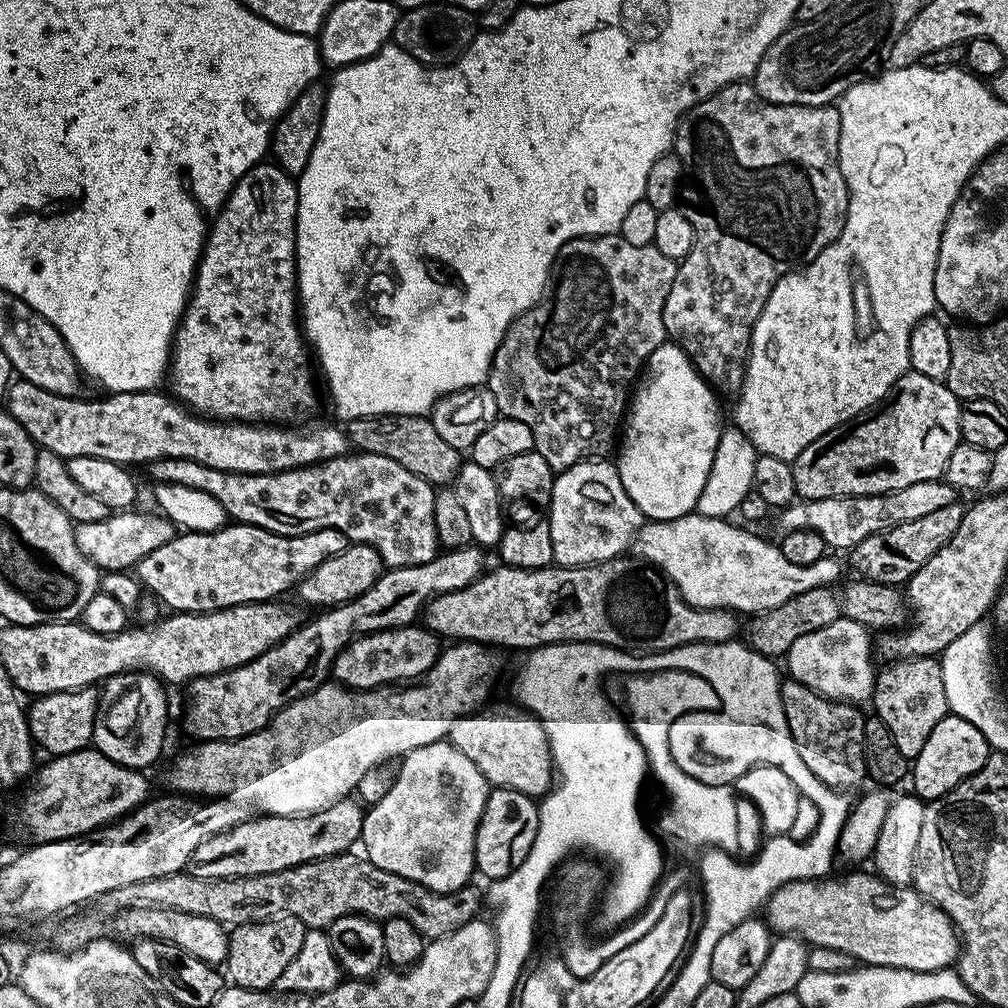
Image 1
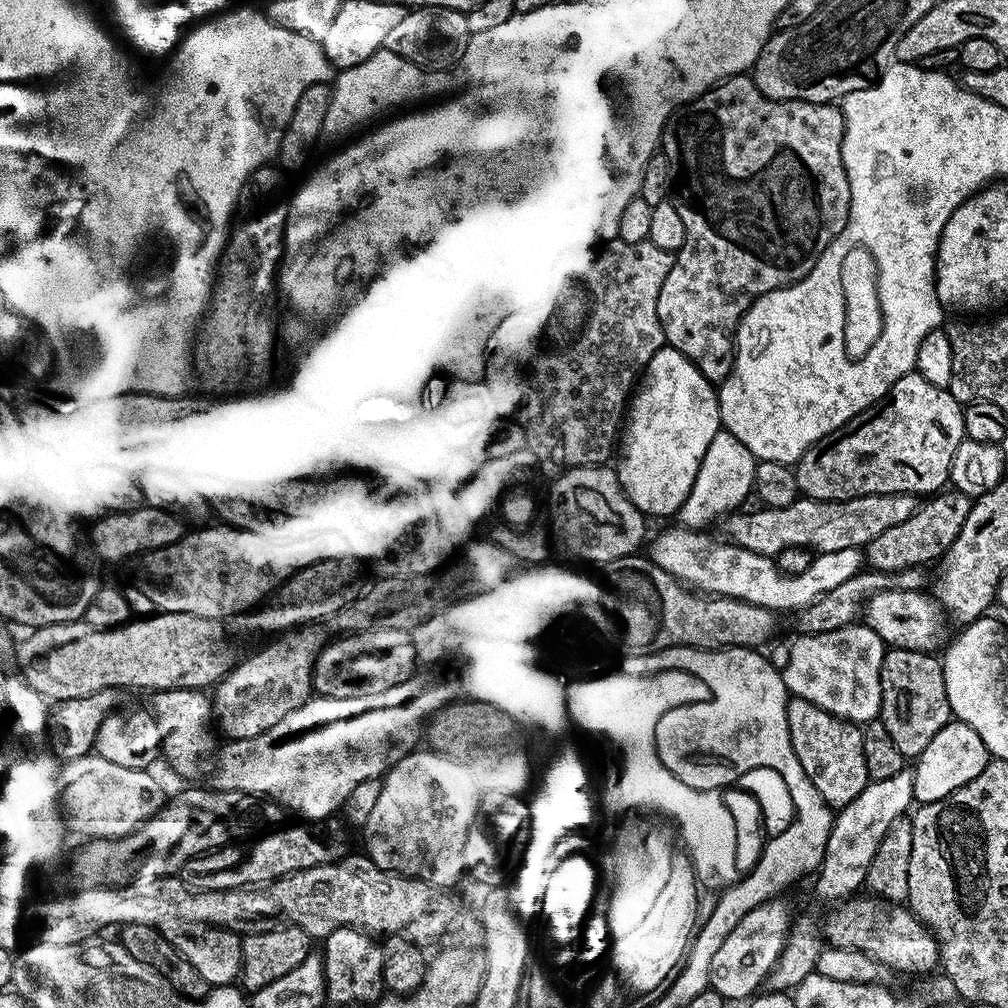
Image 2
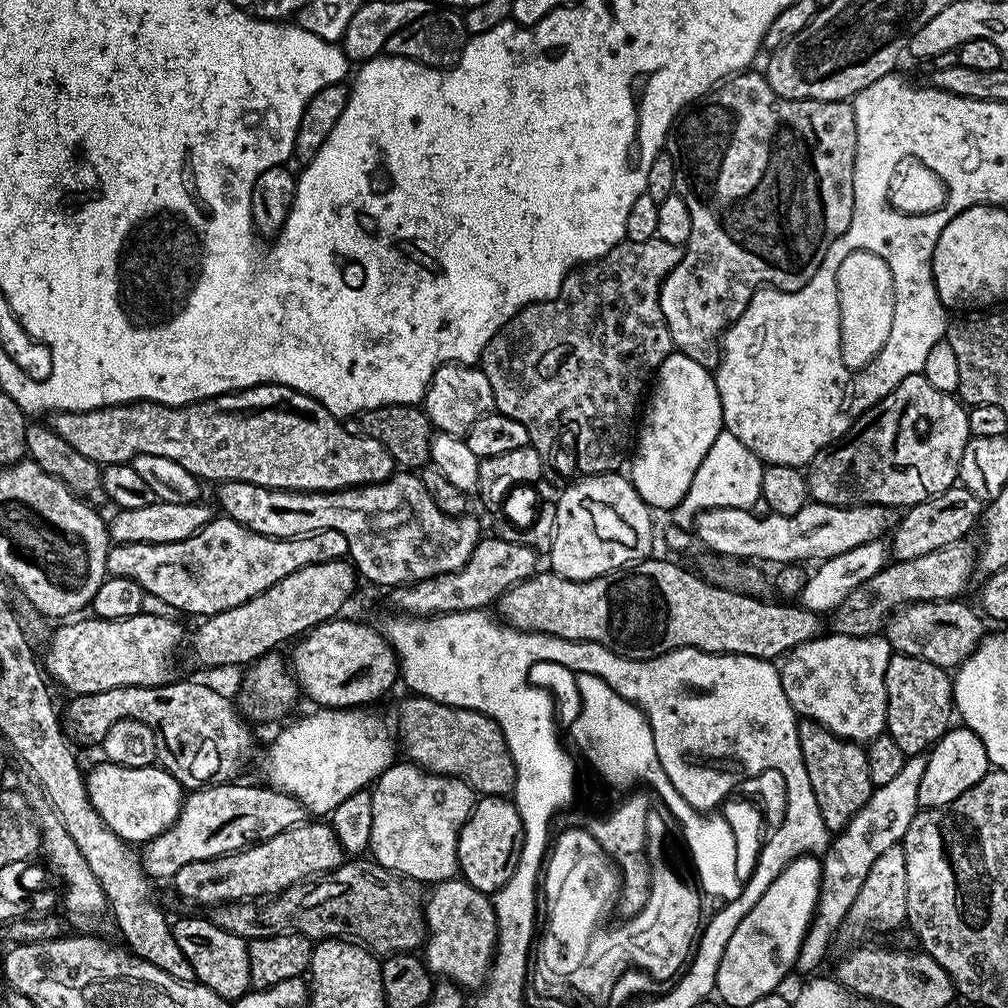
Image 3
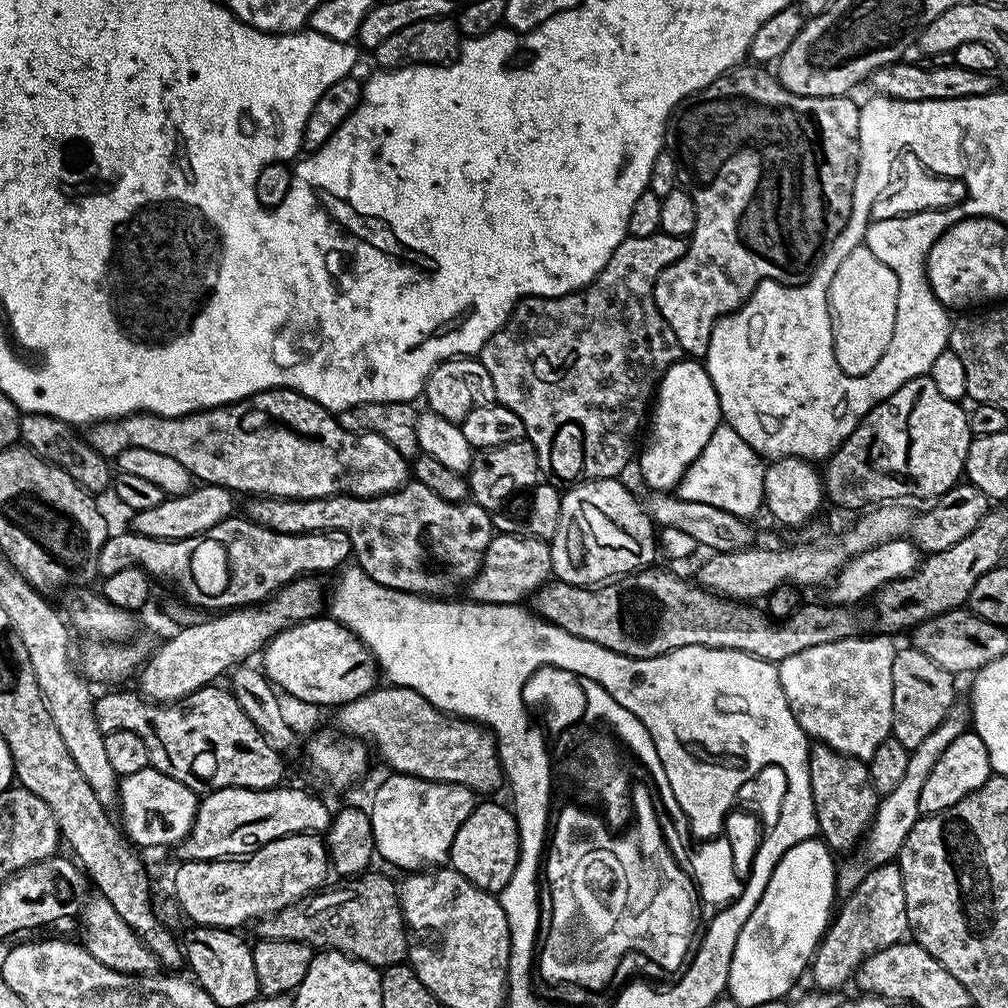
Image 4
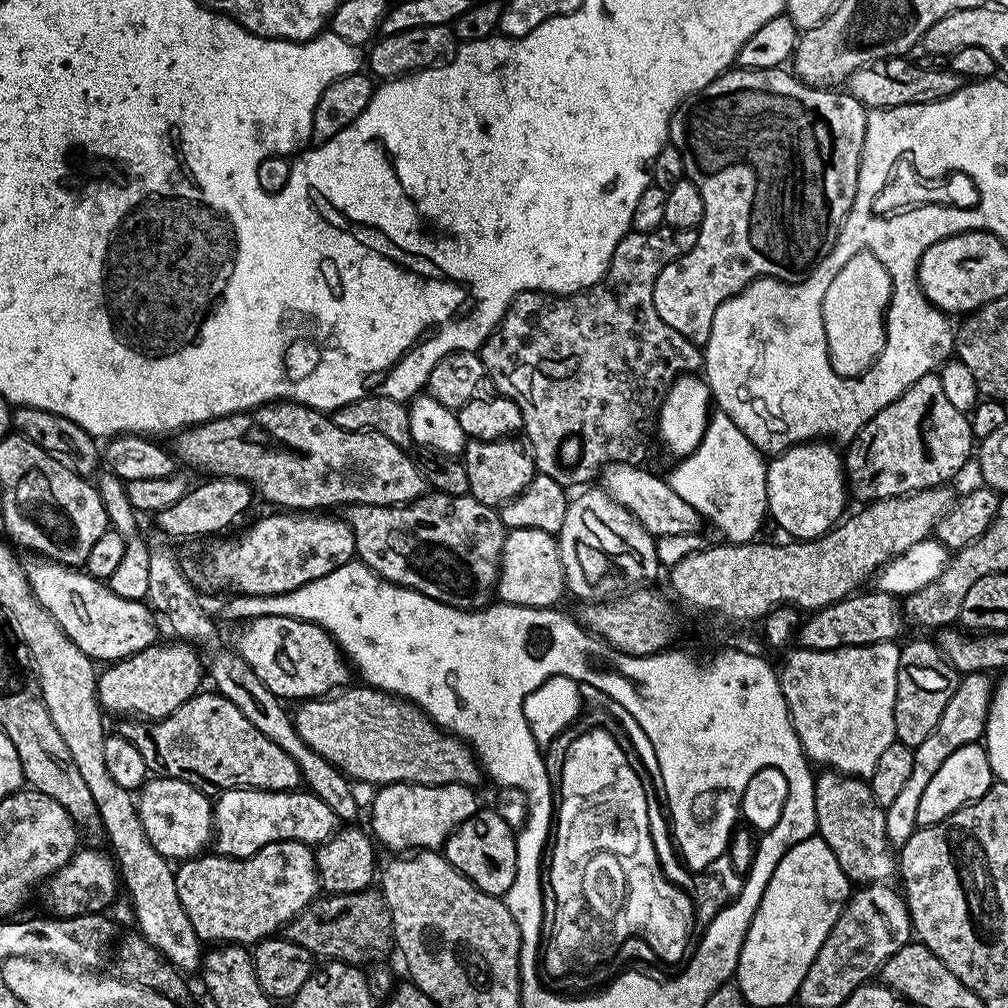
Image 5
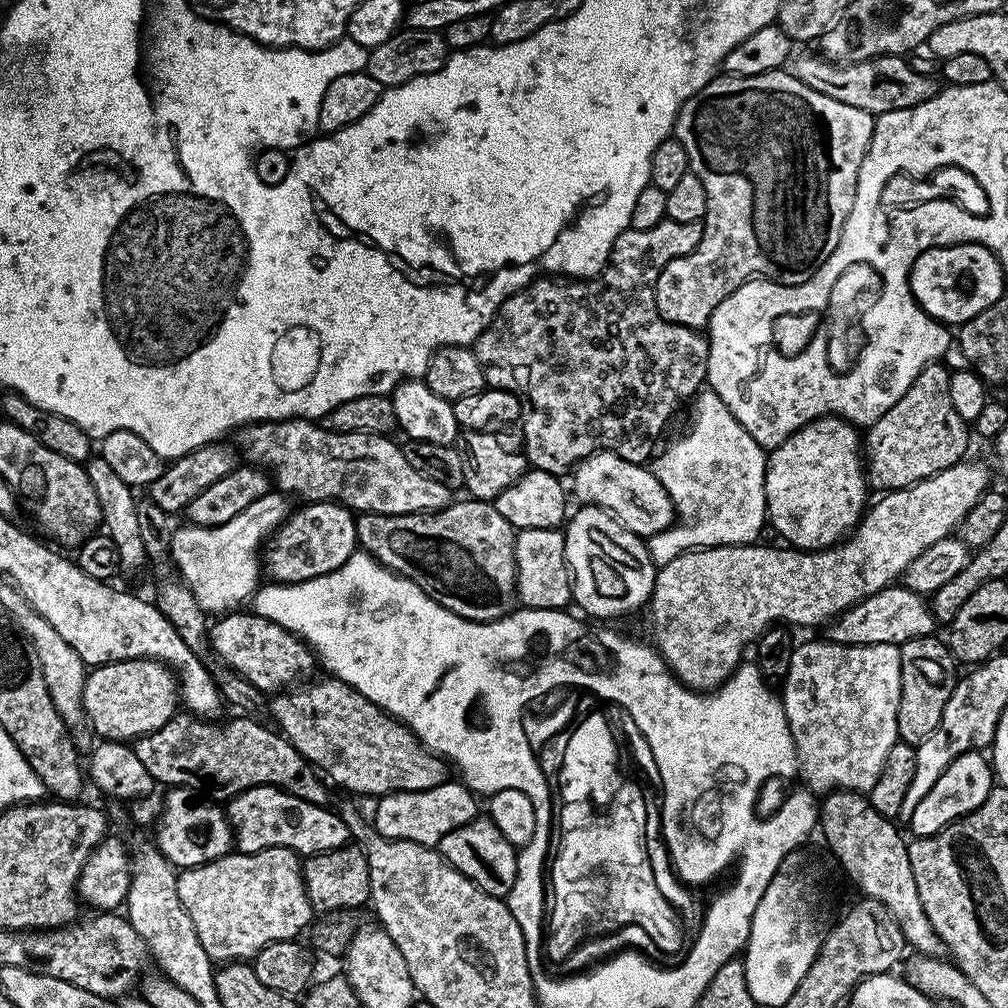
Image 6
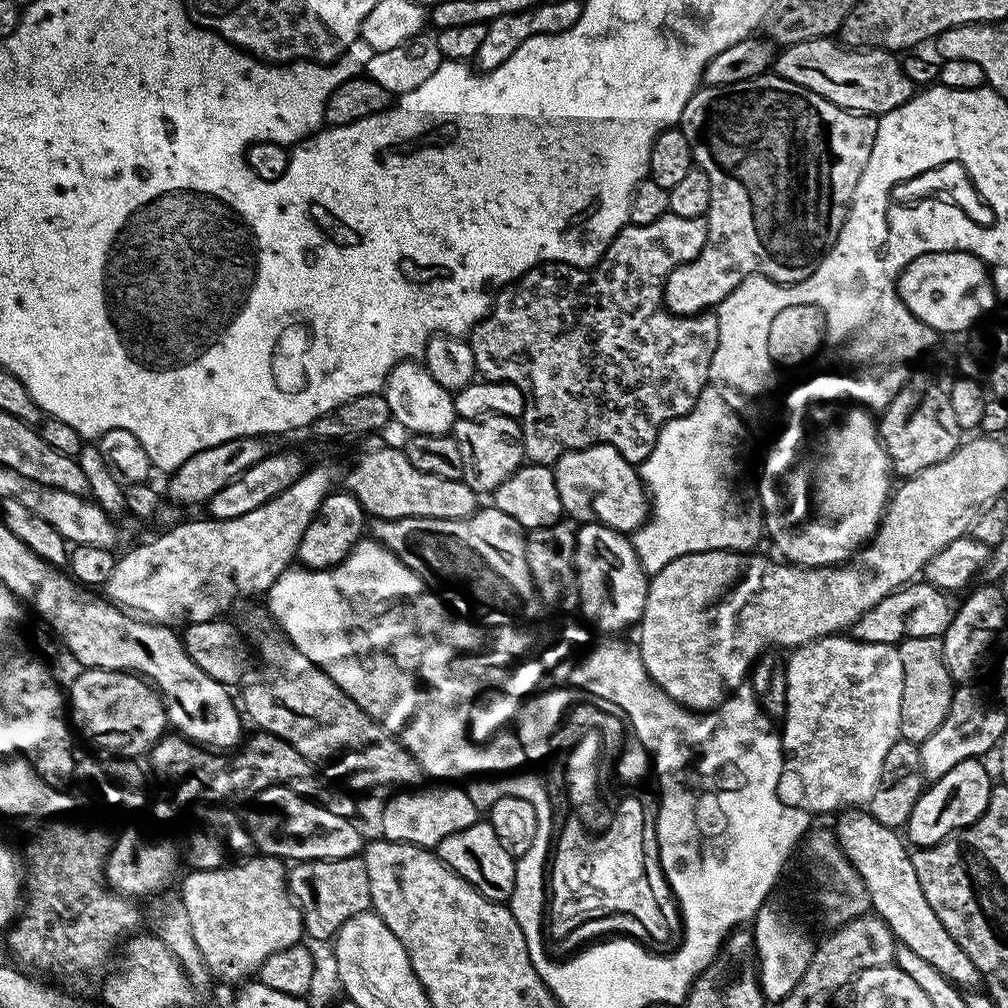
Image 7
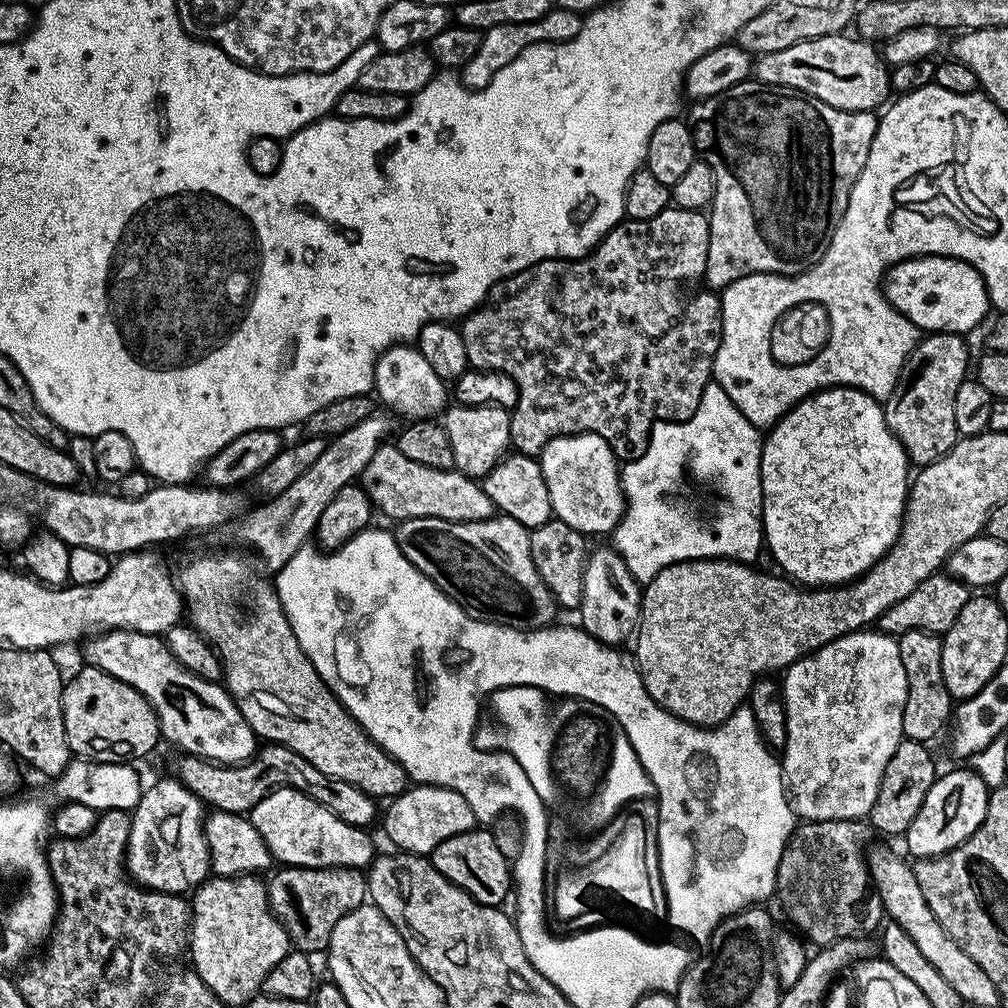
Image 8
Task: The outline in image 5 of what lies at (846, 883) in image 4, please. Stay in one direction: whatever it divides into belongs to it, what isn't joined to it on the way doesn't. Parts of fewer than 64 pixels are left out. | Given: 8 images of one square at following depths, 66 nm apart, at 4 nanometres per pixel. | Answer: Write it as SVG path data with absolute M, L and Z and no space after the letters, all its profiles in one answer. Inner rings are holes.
M970 672L959 677L954 695L950 702L946 702L946 710L942 710L942 718L938 718L938 726L934 726L934 734L922 742L914 750L914 771L906 781L906 786L890 802L886 809L884 817L886 818L886 834L888 843L893 846L905 844L914 834L918 827L918 798L922 798L922 790L930 783L930 778L934 778L934 770L958 750L958 746L977 743L983 737L984 727L988 721L988 706L992 702L992 693L994 691L994 680L986 672Z

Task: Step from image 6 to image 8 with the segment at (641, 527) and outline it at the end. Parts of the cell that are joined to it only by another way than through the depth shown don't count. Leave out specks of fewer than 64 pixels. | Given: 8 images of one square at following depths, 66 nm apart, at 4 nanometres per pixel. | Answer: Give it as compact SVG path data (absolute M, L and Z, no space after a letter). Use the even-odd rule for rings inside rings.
M593 432L559 436L540 451L538 459L542 478L546 478L546 490L550 490L555 519L566 522L566 526L574 526L574 530L588 538L615 529L624 516L626 501L620 483L622 468L606 438Z

